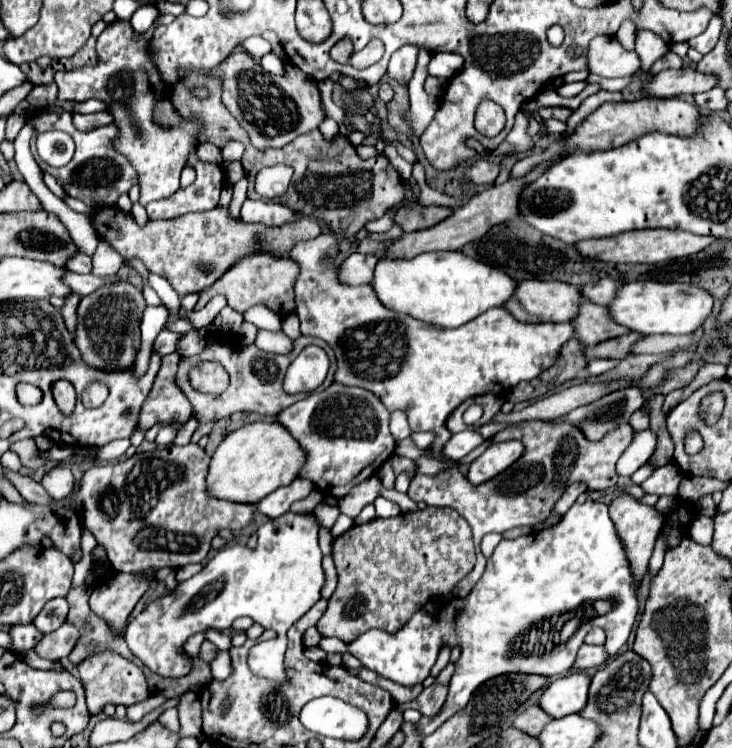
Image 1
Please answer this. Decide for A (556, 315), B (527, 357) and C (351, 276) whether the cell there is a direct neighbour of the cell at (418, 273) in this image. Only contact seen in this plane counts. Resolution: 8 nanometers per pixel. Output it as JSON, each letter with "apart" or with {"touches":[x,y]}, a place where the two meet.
{"A":{"touches":[511,294]},"B":{"touches":[423,320]},"C":{"touches":[373,270]}}

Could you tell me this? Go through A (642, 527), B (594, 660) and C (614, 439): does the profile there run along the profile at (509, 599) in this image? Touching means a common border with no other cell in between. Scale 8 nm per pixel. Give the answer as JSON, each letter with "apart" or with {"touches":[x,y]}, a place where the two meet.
{"A":{"touches":[622,543]},"B":{"touches":[576,655]},"C":{"touches":[475,583]}}

